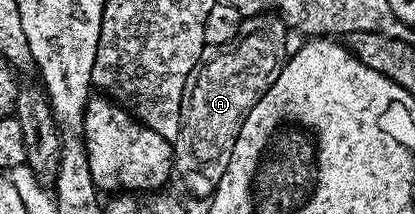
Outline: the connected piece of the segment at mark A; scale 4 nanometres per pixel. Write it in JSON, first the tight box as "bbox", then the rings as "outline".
{"bbox":[174,16,286,198],"outline":[[[278,16],[271,17],[266,19],[253,34],[245,33],[235,44],[205,53],[200,63],[188,74],[180,105],[180,127],[174,143],[174,170],[178,178],[180,174],[183,184],[191,191],[193,197],[208,198],[216,190],[226,172],[226,164],[230,164],[234,144],[249,112],[267,94],[271,84],[280,75],[280,69],[286,61],[286,53],[284,54],[286,27]]]}

